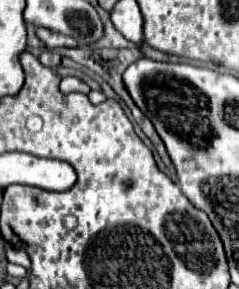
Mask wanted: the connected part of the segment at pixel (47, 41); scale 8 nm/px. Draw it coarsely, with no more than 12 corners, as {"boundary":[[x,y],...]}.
{"boundary":[[36,28],[36,36],[46,48],[76,46],[70,36]]}

